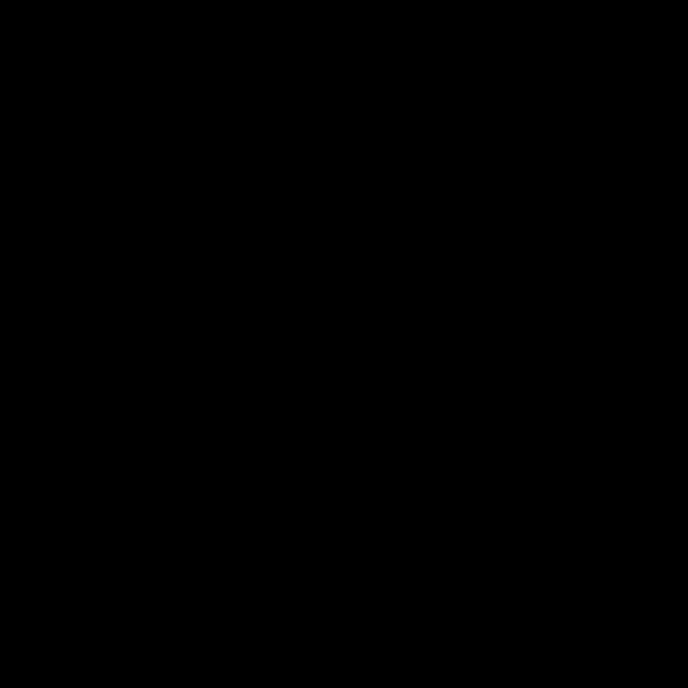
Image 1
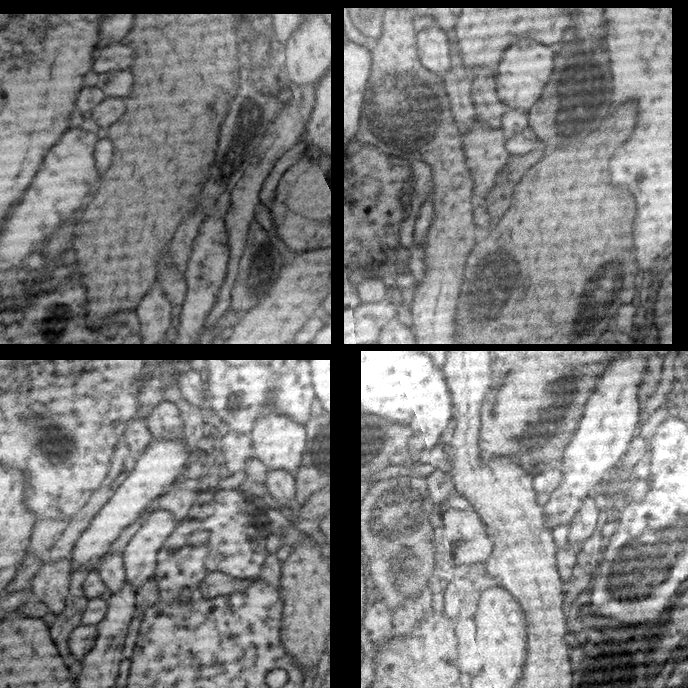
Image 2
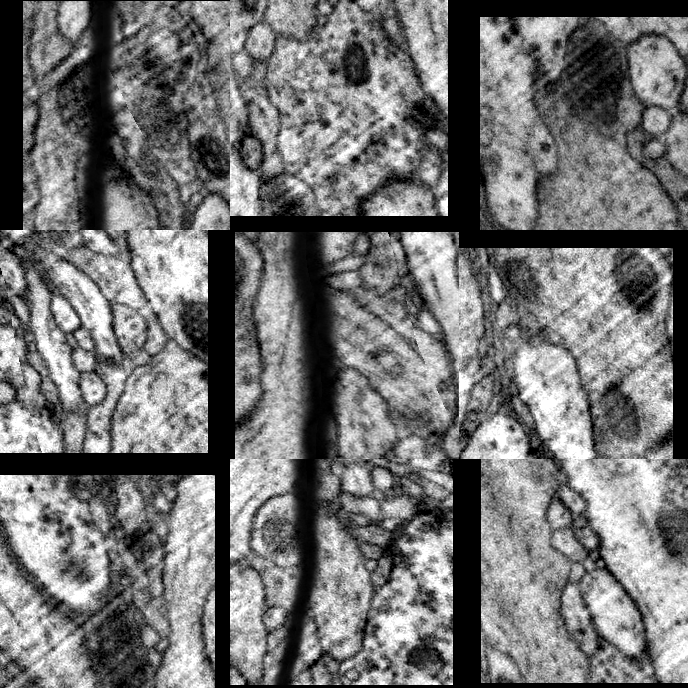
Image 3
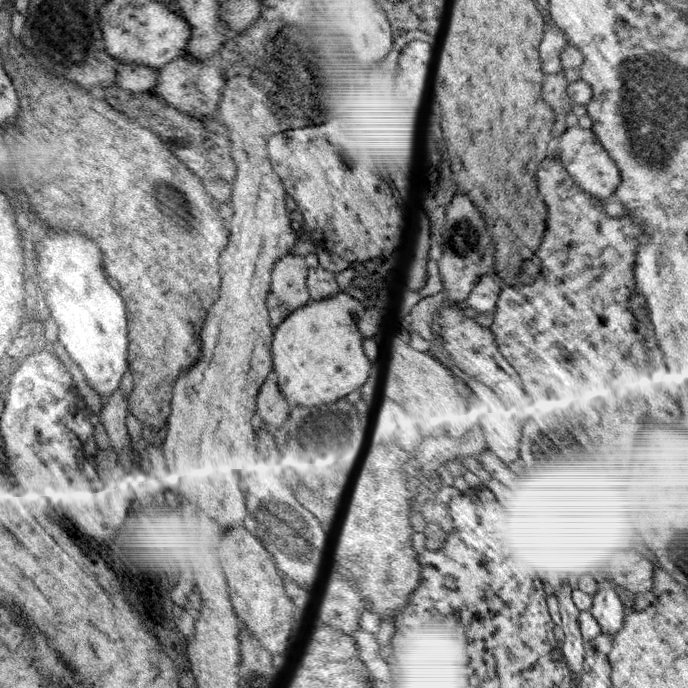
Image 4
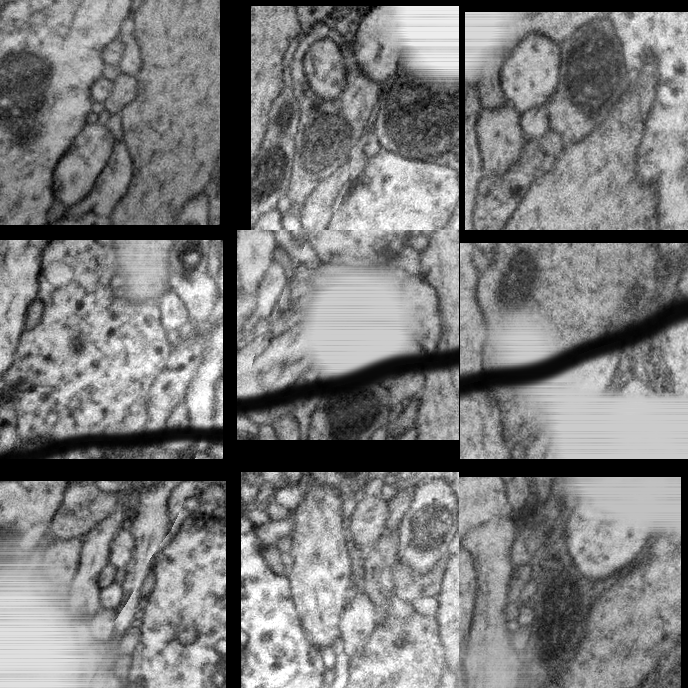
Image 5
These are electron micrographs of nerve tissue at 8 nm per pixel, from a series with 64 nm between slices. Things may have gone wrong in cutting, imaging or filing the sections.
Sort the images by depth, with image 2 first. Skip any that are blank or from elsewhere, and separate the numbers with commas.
2, 3, 5, 4

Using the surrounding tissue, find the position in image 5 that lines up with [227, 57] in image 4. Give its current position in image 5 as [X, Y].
[473, 95]

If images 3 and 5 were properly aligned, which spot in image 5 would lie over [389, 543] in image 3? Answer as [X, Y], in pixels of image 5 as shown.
[272, 536]

